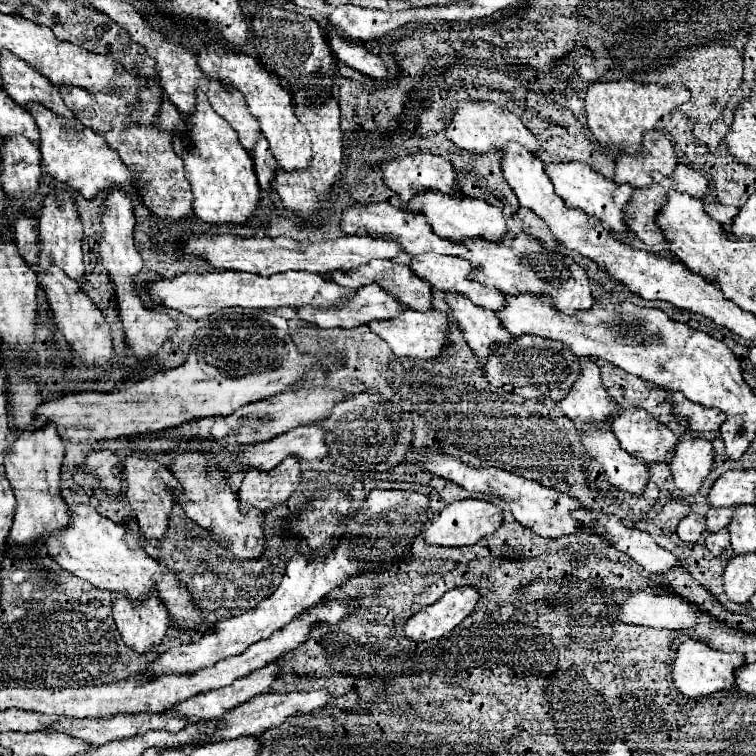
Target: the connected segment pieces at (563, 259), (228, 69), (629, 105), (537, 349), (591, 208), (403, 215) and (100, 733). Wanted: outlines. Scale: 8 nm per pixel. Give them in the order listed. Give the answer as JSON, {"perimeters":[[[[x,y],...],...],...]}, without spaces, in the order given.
{"perimeters":[[[[464,241],[464,245],[468,247],[466,261],[474,263],[480,269],[474,273],[474,279],[486,287],[496,287],[506,295],[550,295],[552,305],[568,315],[588,311],[594,305],[586,271],[578,265],[572,265],[572,259],[568,255],[556,255],[546,249],[542,251],[540,241]]],[[[210,45],[208,49],[204,49],[204,53],[200,53],[200,57],[198,57],[198,65],[208,79],[226,83],[246,97],[246,103],[250,105],[250,113],[254,113],[254,117],[262,125],[262,133],[270,143],[272,155],[276,157],[278,165],[284,171],[292,173],[292,171],[308,169],[308,165],[312,161],[310,137],[308,137],[306,129],[302,127],[302,123],[298,121],[298,117],[294,115],[294,103],[292,103],[292,95],[290,95],[288,89],[284,89],[276,79],[272,79],[256,63],[256,59],[242,55],[242,53],[238,55],[234,51],[222,49],[222,47]]],[[[612,81],[594,83],[586,91],[586,117],[588,129],[596,137],[598,145],[626,155],[636,155],[642,151],[642,135],[656,127],[664,113],[676,111],[680,105],[690,101],[690,91],[682,85],[660,87],[660,85],[640,85],[634,81]]],[[[522,335],[516,337],[512,345],[500,345],[490,355],[486,363],[484,377],[488,383],[496,387],[504,387],[506,391],[516,391],[524,399],[538,399],[538,397],[556,397],[558,401],[564,397],[566,389],[574,383],[578,371],[578,359],[558,341],[542,339],[536,335]]],[[[576,161],[574,163],[548,163],[548,165],[544,165],[544,171],[552,179],[556,193],[564,199],[566,207],[582,209],[588,217],[598,219],[606,229],[614,231],[616,235],[624,237],[630,233],[624,207],[628,205],[630,195],[634,191],[632,185],[618,185],[614,181],[608,181],[606,177],[602,177],[600,173],[596,173],[588,165],[576,163]]],[[[378,203],[378,205],[368,205],[368,207],[356,205],[356,207],[346,209],[342,215],[342,231],[346,235],[354,233],[354,235],[364,235],[364,237],[378,237],[378,239],[386,239],[386,241],[396,241],[410,255],[422,255],[428,251],[436,251],[440,255],[460,257],[466,253],[466,247],[462,243],[438,237],[422,213],[410,213],[404,209],[396,209],[390,203]]],[[[114,715],[108,719],[62,719],[52,731],[70,733],[90,745],[106,745],[120,739],[144,735],[148,729],[180,731],[190,721],[172,715]]]]}

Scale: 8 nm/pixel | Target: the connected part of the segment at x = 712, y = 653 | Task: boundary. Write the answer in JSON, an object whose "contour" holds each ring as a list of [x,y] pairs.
{"contour":[[[686,639],[676,653],[674,667],[672,667],[672,679],[678,691],[682,691],[686,697],[702,697],[702,695],[712,695],[722,689],[730,689],[734,685],[734,671],[738,667],[746,665],[746,657],[742,653],[724,653],[712,649],[704,641],[694,641]]]}

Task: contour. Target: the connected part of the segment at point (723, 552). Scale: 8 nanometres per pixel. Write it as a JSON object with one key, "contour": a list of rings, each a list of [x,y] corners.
{"contour":[[[722,529],[722,531],[718,531],[718,533],[706,533],[706,535],[704,535],[704,545],[706,545],[706,549],[708,549],[714,557],[718,557],[718,559],[722,559],[722,561],[728,561],[728,559],[734,555],[734,551],[732,551],[732,547],[730,547],[728,529]]]}

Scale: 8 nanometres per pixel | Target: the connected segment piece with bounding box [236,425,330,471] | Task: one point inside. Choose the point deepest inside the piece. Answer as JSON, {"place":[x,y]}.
{"place":[309,441]}

